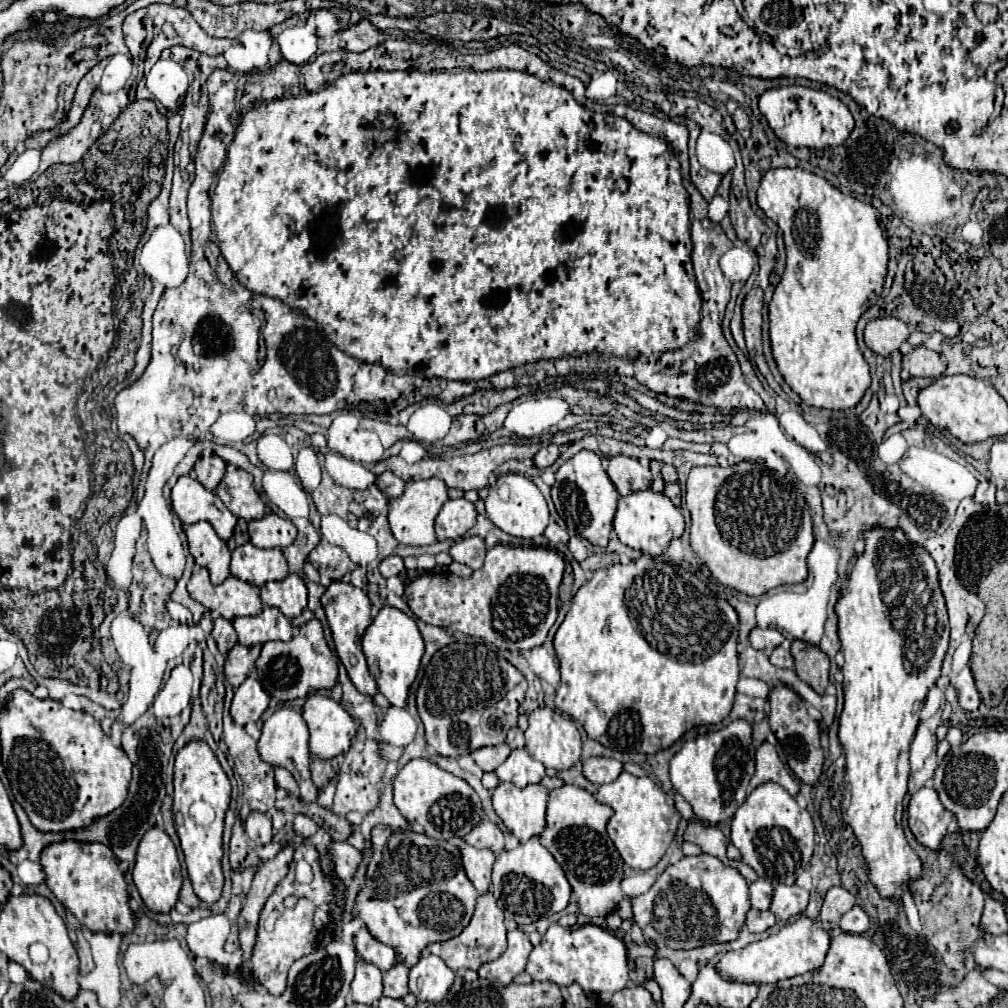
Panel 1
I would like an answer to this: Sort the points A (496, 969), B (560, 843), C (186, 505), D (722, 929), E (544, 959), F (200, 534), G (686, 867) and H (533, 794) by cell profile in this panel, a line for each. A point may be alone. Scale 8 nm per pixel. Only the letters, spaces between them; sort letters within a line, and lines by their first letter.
A
B
C
D G
E
F
H

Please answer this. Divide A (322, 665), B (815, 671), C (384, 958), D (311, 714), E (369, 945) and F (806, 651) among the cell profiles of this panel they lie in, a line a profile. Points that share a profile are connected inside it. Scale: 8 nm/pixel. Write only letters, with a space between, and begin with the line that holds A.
A
B F
C E
D

